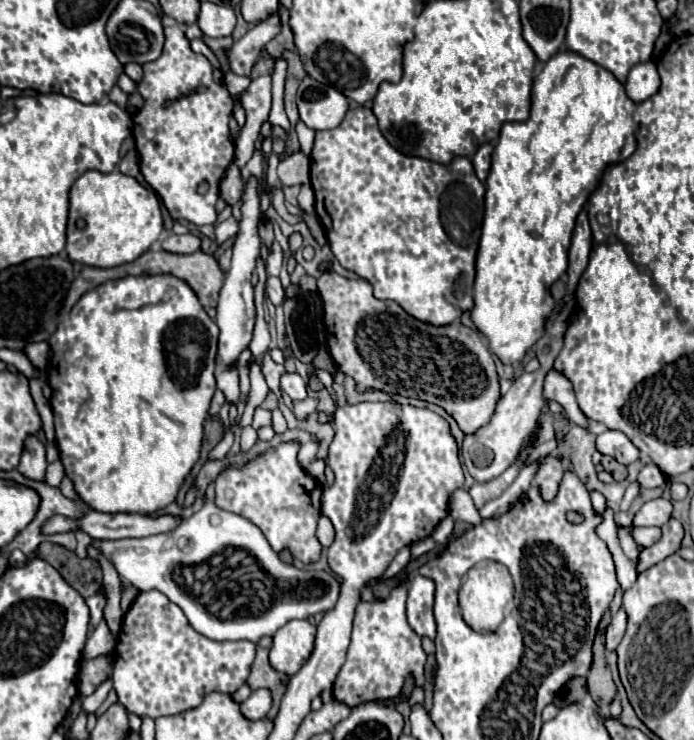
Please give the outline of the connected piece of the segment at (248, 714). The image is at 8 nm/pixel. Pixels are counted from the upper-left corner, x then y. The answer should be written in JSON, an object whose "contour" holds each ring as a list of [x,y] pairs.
{"contour":[[[257,689],[239,707],[241,707],[241,713],[245,719],[251,719],[251,721],[263,719],[267,715],[267,711],[271,709],[271,695],[267,689]]]}

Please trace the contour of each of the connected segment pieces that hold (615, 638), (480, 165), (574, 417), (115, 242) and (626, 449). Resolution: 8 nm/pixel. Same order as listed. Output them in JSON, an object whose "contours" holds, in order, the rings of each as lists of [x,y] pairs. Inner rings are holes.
{"contours":[[[[623,607],[613,615],[613,621],[611,621],[611,625],[607,627],[607,643],[605,643],[605,647],[609,649],[609,651],[615,651],[617,649],[617,645],[619,645],[619,641],[621,641],[621,637],[625,635],[625,621],[627,621],[627,615],[625,615],[625,611],[623,611]]],[[[485,143],[485,145],[481,145],[481,149],[477,149],[477,153],[473,155],[473,169],[475,169],[475,175],[479,177],[481,183],[485,183],[485,179],[487,179],[487,175],[489,175],[491,153],[493,153],[493,145],[491,145],[491,143]]],[[[551,369],[547,373],[547,377],[545,377],[545,389],[543,389],[543,393],[545,393],[545,399],[553,399],[559,405],[563,405],[567,417],[573,423],[585,427],[585,417],[581,415],[581,409],[579,409],[579,405],[575,401],[575,393],[573,393],[571,381],[563,373]]],[[[85,171],[71,187],[65,253],[89,267],[117,267],[141,257],[159,239],[163,219],[159,199],[137,179],[119,171]]],[[[605,431],[597,435],[597,451],[615,457],[623,465],[635,463],[639,459],[639,449],[621,431]]]]}

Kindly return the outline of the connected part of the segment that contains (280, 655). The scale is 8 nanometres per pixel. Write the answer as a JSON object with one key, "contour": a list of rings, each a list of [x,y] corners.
{"contour":[[[305,619],[285,623],[273,637],[273,647],[269,653],[271,665],[287,675],[297,673],[313,651],[315,633],[315,625]]]}

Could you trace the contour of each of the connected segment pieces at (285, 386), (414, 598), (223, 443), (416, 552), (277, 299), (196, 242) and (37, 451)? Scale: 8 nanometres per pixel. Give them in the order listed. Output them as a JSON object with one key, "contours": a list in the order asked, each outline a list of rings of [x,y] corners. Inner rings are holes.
{"contours":[[[[283,373],[283,375],[281,375],[281,389],[283,389],[291,399],[307,399],[305,381],[301,379],[299,373]]],[[[415,575],[407,595],[407,621],[411,629],[421,637],[431,639],[435,639],[433,593],[435,593],[433,581],[423,575]]],[[[227,432],[225,433],[222,440],[213,448],[213,450],[209,453],[208,459],[222,459],[227,455],[229,450],[231,449],[233,443],[234,443],[234,433],[233,432]]],[[[425,537],[425,539],[411,545],[411,553],[413,553],[413,557],[419,557],[419,555],[423,555],[423,553],[435,549],[435,547],[437,547],[437,543],[433,541],[433,537]]],[[[267,275],[267,281],[265,281],[265,293],[267,297],[273,301],[273,305],[279,305],[285,301],[285,291],[279,283],[279,277],[269,277]]],[[[187,233],[187,235],[169,235],[161,247],[163,251],[169,251],[169,253],[195,253],[199,251],[199,245],[201,245],[201,239]]],[[[29,435],[25,439],[25,447],[23,447],[23,453],[21,453],[17,469],[25,477],[41,481],[41,479],[45,479],[45,467],[47,467],[45,445],[43,445],[43,441],[37,435]]]]}

